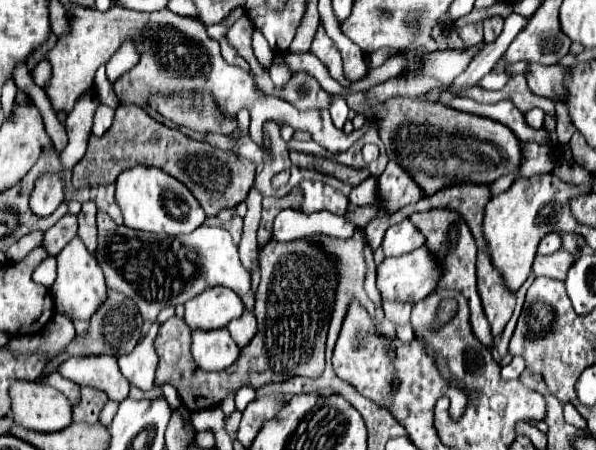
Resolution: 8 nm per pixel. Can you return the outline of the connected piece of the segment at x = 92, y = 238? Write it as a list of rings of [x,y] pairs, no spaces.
[[[87,201],[83,203],[83,209],[79,213],[79,237],[81,241],[85,243],[85,247],[95,253],[97,249],[97,225],[95,225],[95,213],[97,213],[97,207],[93,201]]]

